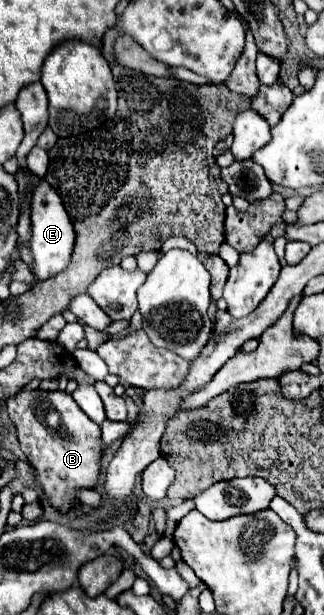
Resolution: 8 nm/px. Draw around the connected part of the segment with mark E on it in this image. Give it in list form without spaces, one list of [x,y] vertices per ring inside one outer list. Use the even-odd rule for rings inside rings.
[[[42,178],[38,186],[34,188],[34,198],[32,198],[32,254],[34,254],[34,276],[38,280],[46,280],[50,276],[56,276],[62,272],[72,256],[76,232],[74,224],[56,194],[56,190]]]

